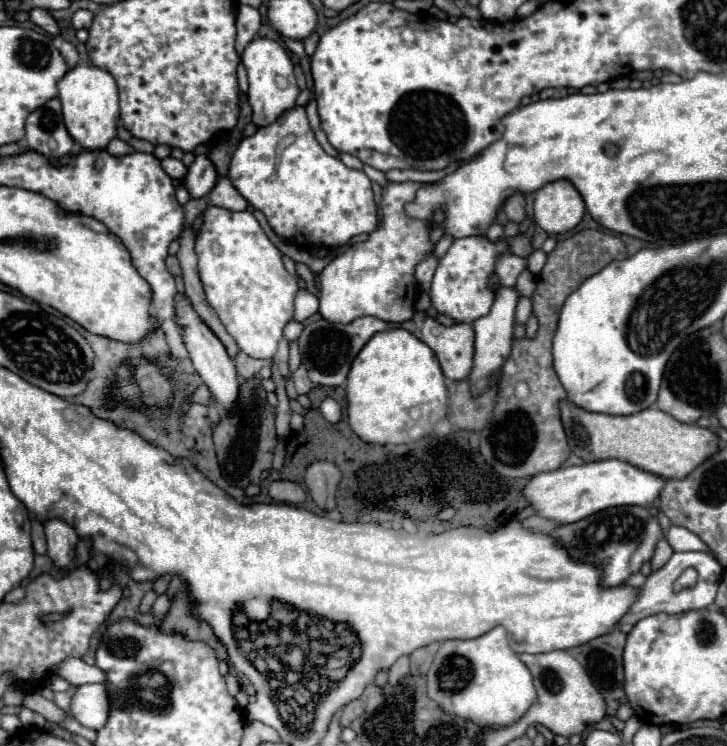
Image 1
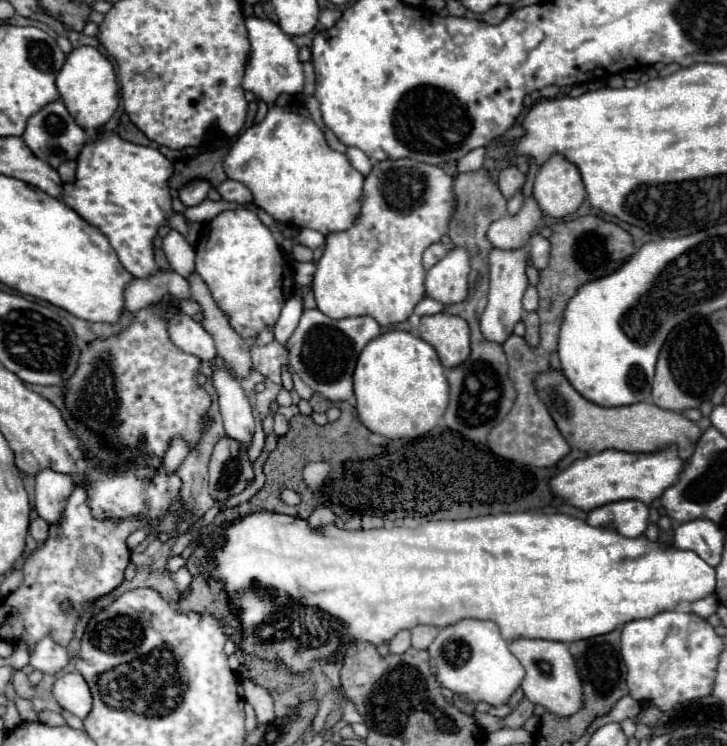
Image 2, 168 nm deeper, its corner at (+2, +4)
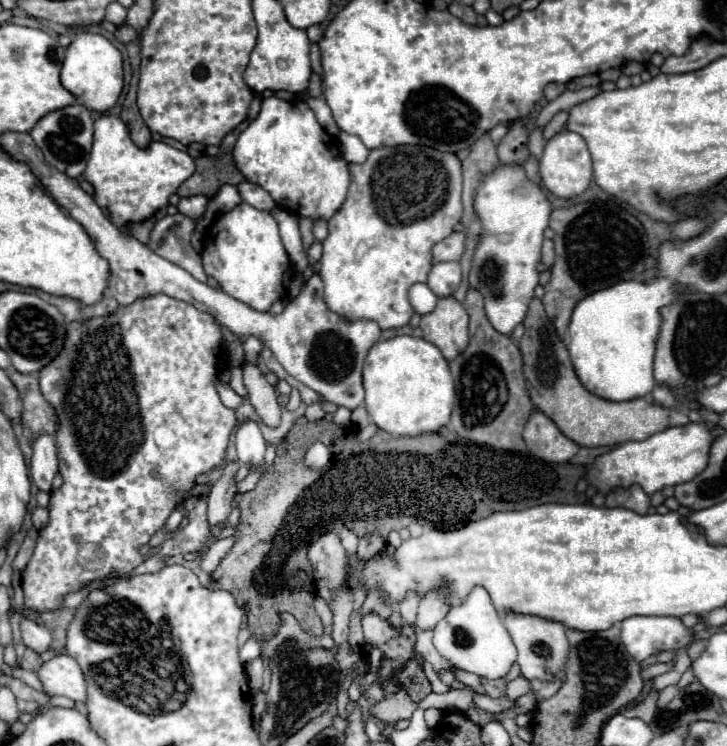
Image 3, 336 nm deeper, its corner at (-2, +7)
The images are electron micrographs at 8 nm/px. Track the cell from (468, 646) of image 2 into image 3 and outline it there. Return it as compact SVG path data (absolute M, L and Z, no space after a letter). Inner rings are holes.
M474 586L466 600L460 606L452 606L434 626L434 646L454 668L462 668L484 678L502 678L516 662L514 642L502 624L502 616L482 586Z

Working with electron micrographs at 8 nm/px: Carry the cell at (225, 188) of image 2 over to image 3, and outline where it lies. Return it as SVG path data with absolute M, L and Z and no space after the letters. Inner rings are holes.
M242 182L242 184L238 184L236 188L238 188L242 200L248 202L250 206L254 206L254 208L258 208L258 210L266 210L266 212L270 212L270 210L276 208L276 202L274 202L274 200L270 198L270 194L268 194L266 190L262 190L258 184Z

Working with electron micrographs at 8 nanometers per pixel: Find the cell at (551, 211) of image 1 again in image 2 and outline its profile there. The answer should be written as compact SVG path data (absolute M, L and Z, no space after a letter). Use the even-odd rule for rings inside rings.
M552 155L534 179L534 199L548 217L572 215L586 199L578 169L562 155Z

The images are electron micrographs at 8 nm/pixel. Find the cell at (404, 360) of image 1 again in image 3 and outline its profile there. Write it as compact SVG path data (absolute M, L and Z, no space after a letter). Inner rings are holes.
M396 336L370 348L364 362L366 410L370 420L394 436L420 436L440 432L454 408L454 378L448 362L424 338Z

